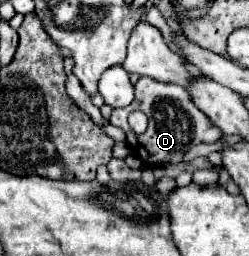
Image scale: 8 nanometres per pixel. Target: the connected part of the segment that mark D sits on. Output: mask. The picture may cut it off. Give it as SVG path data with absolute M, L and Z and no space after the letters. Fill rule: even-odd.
M140 77L138 83L134 85L134 89L136 89L134 101L128 107L114 109L110 123L120 127L126 133L126 141L130 143L132 151L150 167L160 165L160 163L180 163L182 155L190 149L190 145L216 143L222 137L220 129L216 129L216 125L200 109L196 109L196 105L190 101L190 95L184 87L172 85L172 83L162 83L152 77ZM136 109L140 109L148 115L148 129L142 135L136 135L128 127L128 121L126 121L128 113L136 111Z

